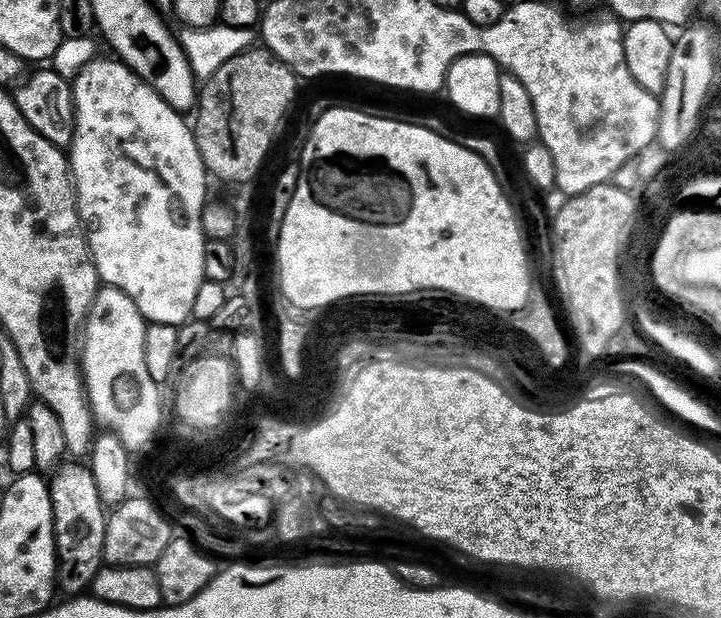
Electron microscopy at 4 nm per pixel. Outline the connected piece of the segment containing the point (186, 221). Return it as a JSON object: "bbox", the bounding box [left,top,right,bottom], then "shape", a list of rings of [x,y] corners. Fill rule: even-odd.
{"bbox":[66,58,209,326],"shape":[[[93,58],[83,64],[79,72],[71,77],[72,105],[76,111],[76,120],[72,124],[73,134],[70,145],[66,148],[68,166],[72,178],[72,187],[76,189],[76,209],[80,215],[80,223],[88,238],[88,249],[96,267],[97,277],[107,287],[117,288],[125,292],[138,306],[145,321],[152,324],[180,326],[180,323],[191,317],[194,298],[198,294],[198,286],[206,279],[204,273],[204,252],[206,256],[206,237],[202,230],[202,210],[206,203],[204,195],[208,192],[209,173],[206,171],[200,151],[196,145],[193,129],[183,120],[177,109],[171,108],[159,94],[144,81],[136,72],[131,72],[119,58],[99,60]]]}

